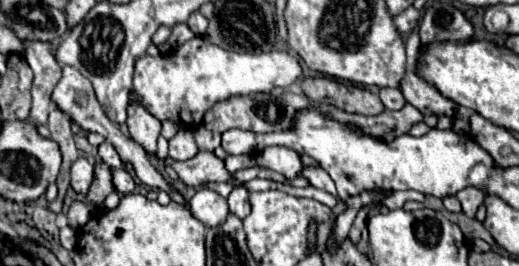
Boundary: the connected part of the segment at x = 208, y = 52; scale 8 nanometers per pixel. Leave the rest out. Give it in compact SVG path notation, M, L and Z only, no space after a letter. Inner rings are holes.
M196 36L178 52L164 56L144 54L136 60L132 94L138 104L144 104L152 116L160 122L170 120L188 130L202 126L204 112L212 110L218 102L232 96L248 96L258 92L270 92L276 86L290 86L298 80L302 68L294 56L288 52L260 52L260 54L238 54L228 52L212 44L206 36Z

